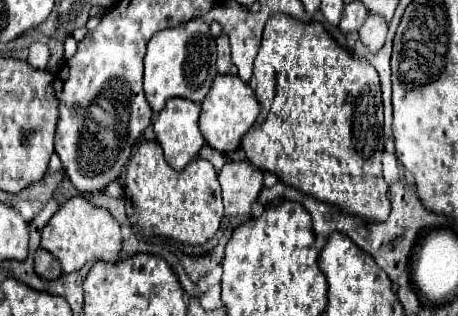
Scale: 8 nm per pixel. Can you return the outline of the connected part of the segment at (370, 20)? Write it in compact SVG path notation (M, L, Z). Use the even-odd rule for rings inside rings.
M368 14L366 22L362 24L358 36L370 48L370 52L378 52L384 46L388 34L388 22L380 14Z

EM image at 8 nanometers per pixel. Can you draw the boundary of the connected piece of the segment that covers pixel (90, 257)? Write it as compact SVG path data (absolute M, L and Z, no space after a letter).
M74 196L66 200L60 206L60 210L50 218L50 222L44 226L40 246L60 260L64 274L70 274L80 270L86 262L94 262L94 260L116 262L120 258L122 232L118 222L106 208L92 206L82 196Z

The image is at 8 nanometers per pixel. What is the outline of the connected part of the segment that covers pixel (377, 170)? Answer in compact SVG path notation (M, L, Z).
M274 14L264 26L262 44L254 60L256 98L262 106L256 124L244 134L246 158L260 170L276 174L284 184L330 202L350 214L382 222L390 214L388 184L382 178L384 154L384 112L380 78L374 66L340 46L320 22L302 22L286 14Z

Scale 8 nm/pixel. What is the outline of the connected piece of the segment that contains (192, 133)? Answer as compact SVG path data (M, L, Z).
M170 98L154 118L156 140L174 170L182 170L192 162L204 146L204 136L198 130L198 112L200 104L186 98Z

